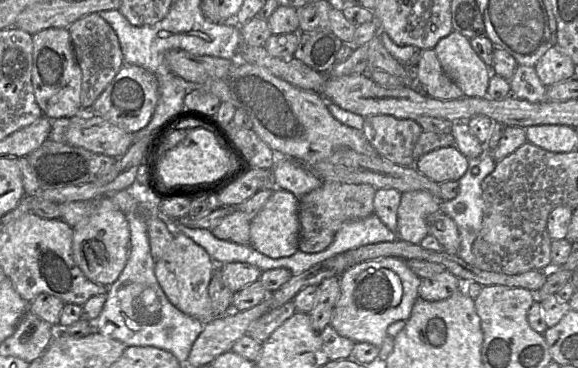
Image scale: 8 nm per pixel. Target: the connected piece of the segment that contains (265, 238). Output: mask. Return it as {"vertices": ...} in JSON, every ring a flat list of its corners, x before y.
{"vertices":[[275,188,250,224,250,244,271,258,289,257,296,253,299,241,299,198,287,190]]}

